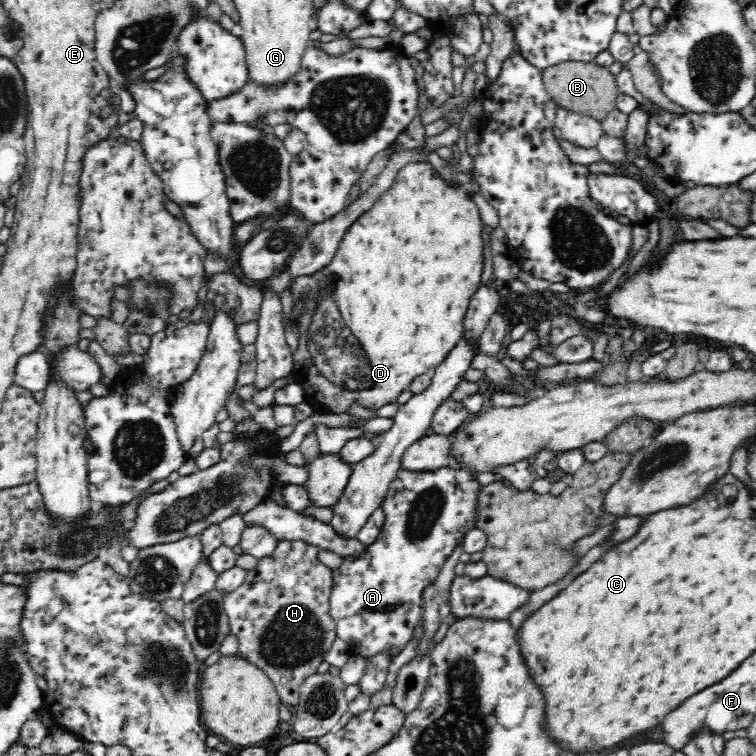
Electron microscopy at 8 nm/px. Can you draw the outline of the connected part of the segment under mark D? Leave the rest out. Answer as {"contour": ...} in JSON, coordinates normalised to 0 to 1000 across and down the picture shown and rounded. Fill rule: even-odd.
{"contour":[[[542,217],[532,222],[513,257],[505,259],[491,278],[476,286],[459,303],[439,344],[430,353],[413,360],[413,362],[392,365],[385,370],[378,384],[384,388],[388,405],[396,405],[390,413],[390,427],[393,429],[396,447],[392,460],[386,463],[389,492],[386,503],[401,513],[402,530],[414,538],[415,545],[426,549],[439,548],[450,553],[454,546],[463,545],[466,540],[474,537],[474,540],[481,540],[484,545],[492,545],[497,550],[497,545],[505,537],[511,537],[516,532],[525,532],[524,528],[528,521],[545,508],[548,500],[557,499],[566,489],[574,489],[591,472],[606,448],[614,442],[619,397],[622,397],[622,392],[624,392],[624,386],[632,378],[635,365],[638,365],[638,331],[640,331],[642,321],[635,313],[639,296],[634,278],[618,253],[619,249],[612,246],[593,247],[582,233],[577,237],[577,230],[571,226],[570,218]],[[415,489],[421,491],[423,497],[427,499],[426,505],[437,504],[437,511],[442,511],[442,516],[450,516],[450,519],[437,521],[426,511],[415,511]]]}

